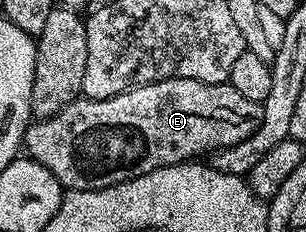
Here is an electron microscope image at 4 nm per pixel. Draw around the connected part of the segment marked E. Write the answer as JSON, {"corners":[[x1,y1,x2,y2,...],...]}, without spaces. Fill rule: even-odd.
{"corners":[[171,77,165,81,151,81,148,85,137,85,110,99,72,101,58,115,45,117,29,124,24,133,23,148,32,160,42,163,50,175,60,180,68,191,101,189,146,175,155,169,195,162,205,153,211,155,219,149,234,147,242,143,258,127,264,118,264,105,259,101,245,99,227,83,211,85,185,77]]}

